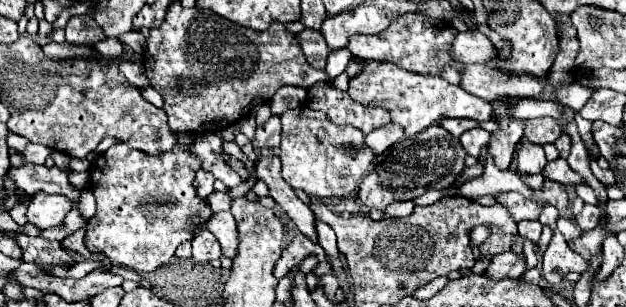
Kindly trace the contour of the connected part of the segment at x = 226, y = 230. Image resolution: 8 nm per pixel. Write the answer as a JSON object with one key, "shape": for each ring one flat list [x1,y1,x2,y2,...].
{"shape":[[216,212,212,214,212,218,206,222,206,230,210,230,216,240,222,246,222,254,228,258,236,256,236,248,238,248,238,230,236,230,236,222,234,216,230,212]]}

